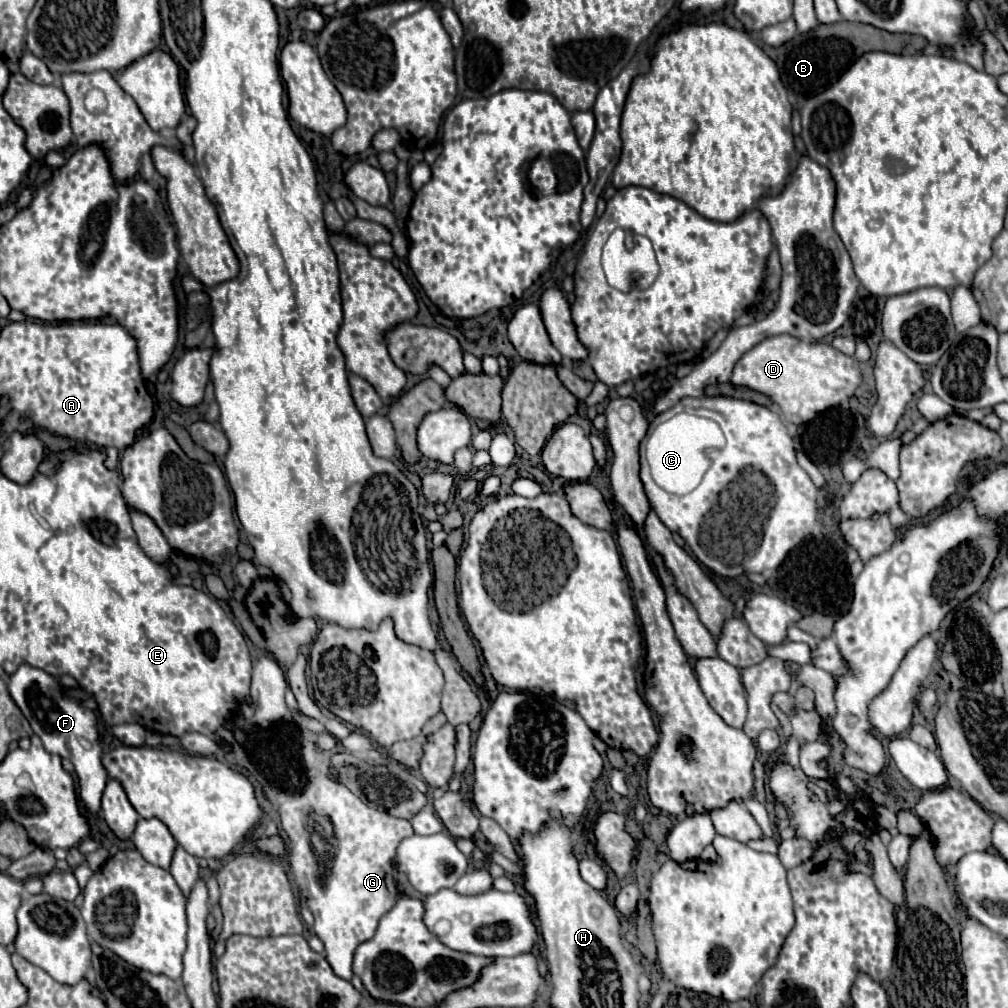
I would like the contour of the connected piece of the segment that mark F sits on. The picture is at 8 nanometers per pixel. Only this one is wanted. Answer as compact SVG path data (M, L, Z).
M21 664L17 672L9 678L9 694L29 720L33 732L41 738L43 746L51 754L65 756L73 762L77 782L79 782L79 798L85 810L93 816L101 812L101 796L107 784L107 772L101 764L101 742L97 734L97 716L93 710L81 708L75 700L67 698L59 686L59 680L39 668L29 664Z

